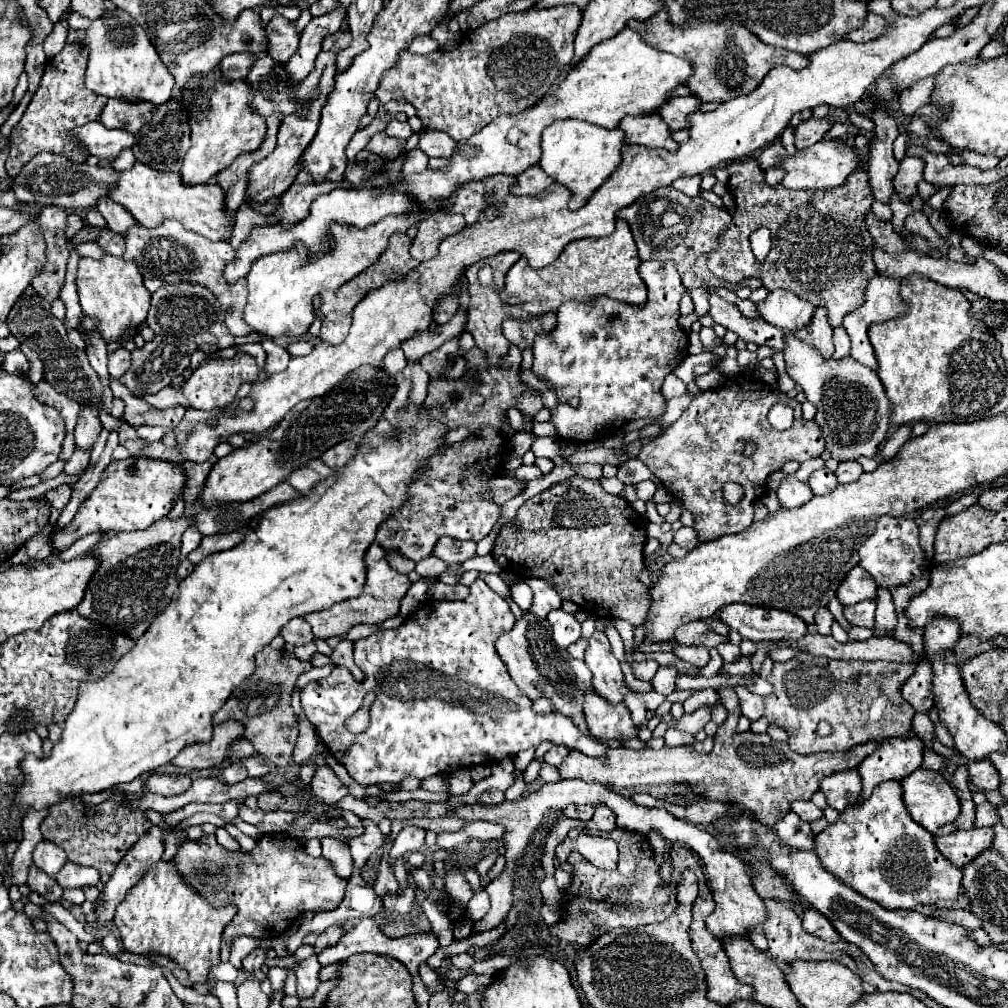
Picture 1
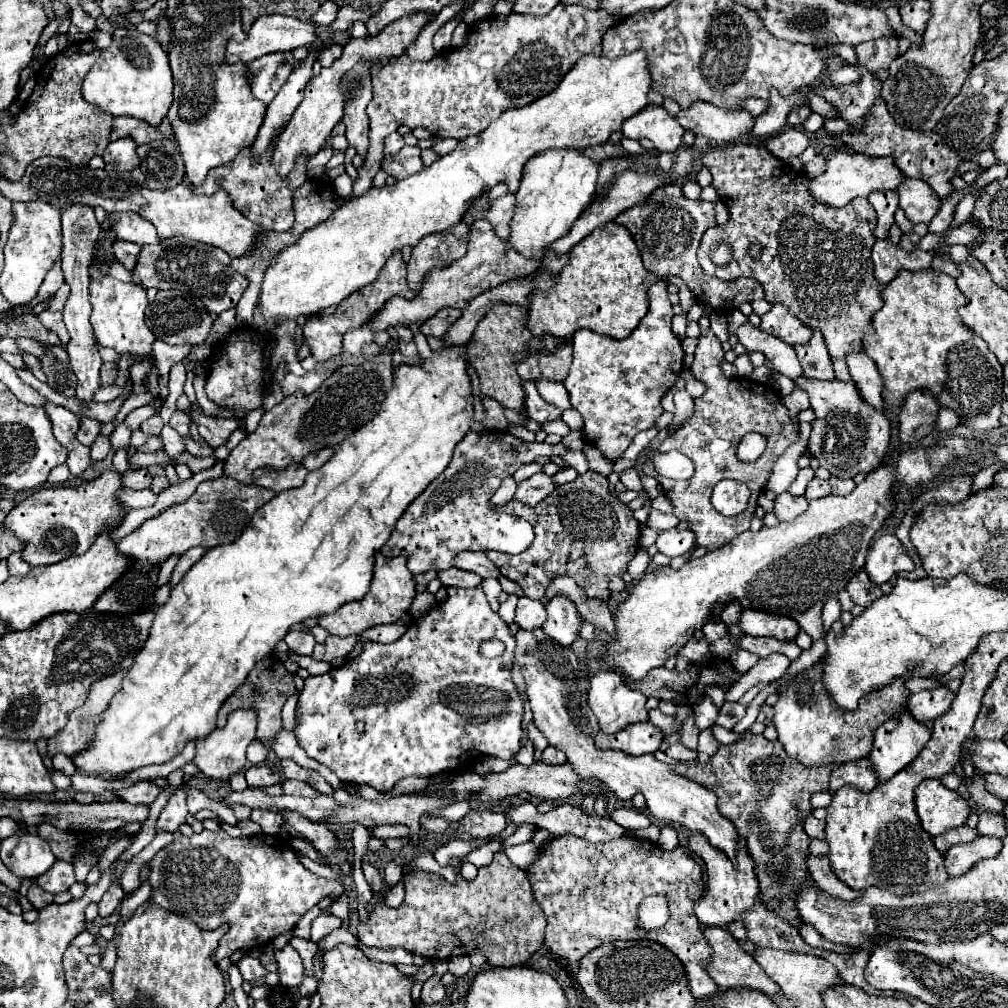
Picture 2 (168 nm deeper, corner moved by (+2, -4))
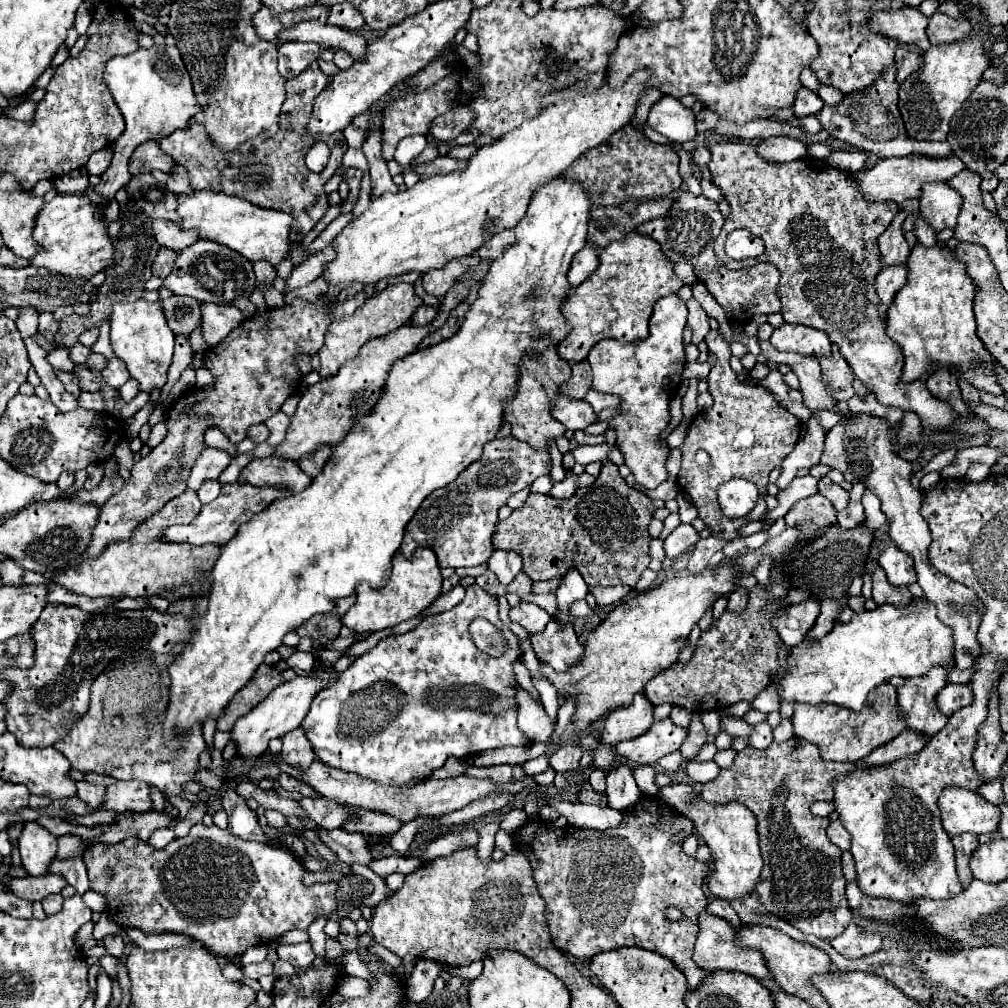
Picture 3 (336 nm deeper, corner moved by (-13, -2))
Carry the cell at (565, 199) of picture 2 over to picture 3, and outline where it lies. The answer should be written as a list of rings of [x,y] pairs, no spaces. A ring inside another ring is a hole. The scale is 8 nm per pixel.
[[[556,177],[544,189],[540,187],[532,197],[528,213],[514,227],[516,241],[504,249],[502,257],[492,261],[458,333],[438,345],[398,359],[390,369],[376,409],[356,421],[356,429],[348,431],[346,441],[332,447],[332,457],[320,475],[312,479],[312,485],[300,493],[276,499],[242,525],[238,535],[224,545],[212,569],[214,585],[208,611],[202,617],[196,615],[190,619],[196,625],[196,635],[184,643],[182,655],[168,667],[172,677],[170,705],[164,721],[168,745],[176,741],[172,729],[184,731],[194,723],[206,721],[206,717],[218,719],[234,693],[252,679],[264,655],[274,651],[286,633],[316,613],[328,613],[336,599],[352,595],[362,581],[374,589],[388,583],[392,557],[400,549],[404,529],[420,503],[434,489],[452,483],[458,473],[478,461],[484,445],[500,431],[504,403],[516,393],[520,361],[542,353],[546,347],[556,347],[572,331],[562,315],[562,305],[572,289],[568,283],[572,257],[586,245],[590,205],[588,193],[584,193],[580,183],[574,185]]]

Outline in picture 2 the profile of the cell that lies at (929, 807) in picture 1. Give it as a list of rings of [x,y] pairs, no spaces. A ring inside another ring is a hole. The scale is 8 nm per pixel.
[[[925,779],[915,789],[915,809],[923,829],[931,837],[963,825],[971,813],[969,801],[957,791],[943,787],[939,779]]]

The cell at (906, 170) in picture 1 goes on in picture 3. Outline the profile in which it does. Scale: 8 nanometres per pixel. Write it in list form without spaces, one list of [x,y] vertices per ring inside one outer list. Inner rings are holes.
[[[926,183],[922,187],[920,211],[936,233],[956,227],[960,205],[962,197],[946,183]]]

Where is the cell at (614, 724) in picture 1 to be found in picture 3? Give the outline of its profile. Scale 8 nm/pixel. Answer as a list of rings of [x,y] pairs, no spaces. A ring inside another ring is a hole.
[[[662,719],[652,725],[652,729],[632,741],[622,741],[616,745],[616,753],[632,763],[654,765],[660,757],[680,749],[688,735],[688,729],[676,727],[670,719]]]

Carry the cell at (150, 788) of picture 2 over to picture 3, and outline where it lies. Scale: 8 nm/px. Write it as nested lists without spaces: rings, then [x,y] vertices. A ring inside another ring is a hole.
[[[114,781],[106,787],[106,797],[98,809],[106,811],[148,811],[150,807],[150,787],[144,781]]]

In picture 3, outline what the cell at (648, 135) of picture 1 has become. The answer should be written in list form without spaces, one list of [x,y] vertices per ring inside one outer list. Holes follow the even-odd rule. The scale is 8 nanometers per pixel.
[[[664,95],[658,99],[648,117],[648,125],[662,133],[670,143],[684,143],[696,137],[696,127],[694,127],[694,111],[684,107],[678,99]]]

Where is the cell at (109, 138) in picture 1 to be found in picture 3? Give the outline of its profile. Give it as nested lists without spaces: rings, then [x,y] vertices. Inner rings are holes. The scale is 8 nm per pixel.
[[[148,141],[144,145],[140,145],[134,155],[130,157],[130,173],[132,175],[140,175],[140,173],[150,173],[154,169],[160,169],[164,173],[172,171],[174,159],[170,155],[166,155],[160,145],[156,141]]]

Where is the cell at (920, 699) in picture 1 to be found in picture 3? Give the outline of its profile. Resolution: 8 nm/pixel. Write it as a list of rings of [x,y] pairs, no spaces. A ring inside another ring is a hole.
[[[948,683],[936,697],[936,705],[946,717],[952,717],[958,709],[968,707],[972,701],[974,695],[970,685],[958,685],[958,683]]]

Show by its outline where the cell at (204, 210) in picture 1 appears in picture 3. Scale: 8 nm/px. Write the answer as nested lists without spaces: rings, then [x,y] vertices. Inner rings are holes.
[[[196,191],[192,195],[180,195],[178,197],[178,215],[184,219],[180,225],[182,229],[198,229],[200,239],[218,241],[220,245],[226,245],[246,257],[248,261],[268,261],[270,265],[278,265],[282,259],[286,259],[290,251],[290,225],[292,215],[274,211],[274,209],[262,209],[246,199],[214,193],[214,191]]]

